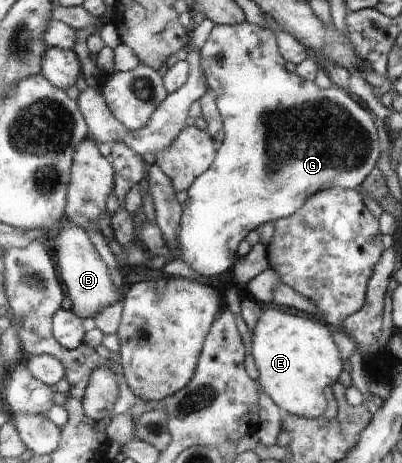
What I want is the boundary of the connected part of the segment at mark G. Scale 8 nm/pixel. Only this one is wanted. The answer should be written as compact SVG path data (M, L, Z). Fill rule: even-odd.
M248 21L234 26L215 24L208 35L206 44L199 51L200 66L202 72L204 72L207 86L212 88L212 92L215 94L225 136L222 143L219 144L217 159L213 160L208 171L194 180L193 186L188 190L187 201L181 205L182 216L180 228L176 232L176 240L178 240L178 248L180 248L180 254L177 258L187 264L197 277L208 279L210 276L218 276L218 274L233 268L234 263L240 258L237 254L240 242L245 239L249 232L257 230L261 224L266 224L266 222L276 223L277 220L288 218L294 212L300 211L306 199L312 198L317 192L330 190L330 188L359 190L361 184L372 174L373 168L378 162L380 144L378 144L378 132L376 132L372 114L366 108L362 108L358 102L354 102L348 91L344 92L342 88L334 84L327 89L320 88L315 81L304 80L298 74L290 74L284 68L285 57L281 55L278 44L276 44L276 34L274 34L273 27L260 28L260 26L250 24Z

